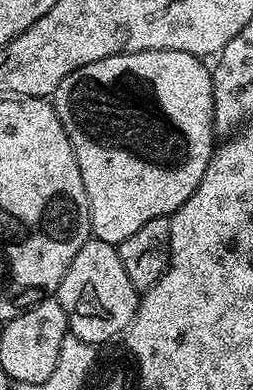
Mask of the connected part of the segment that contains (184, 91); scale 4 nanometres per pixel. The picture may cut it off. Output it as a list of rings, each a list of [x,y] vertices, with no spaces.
[[[150,50],[149,52],[129,52],[117,56],[105,56],[105,60],[93,60],[93,64],[85,64],[85,68],[77,68],[77,72],[69,72],[61,84],[57,84],[53,95],[53,105],[63,125],[63,131],[69,136],[69,144],[75,153],[77,168],[81,168],[81,184],[85,184],[85,196],[89,200],[89,220],[94,237],[118,244],[125,241],[141,224],[149,220],[157,220],[174,214],[189,196],[201,184],[201,176],[205,176],[205,168],[217,146],[215,133],[215,105],[213,104],[213,84],[208,63],[189,52],[169,52],[168,50]]]

